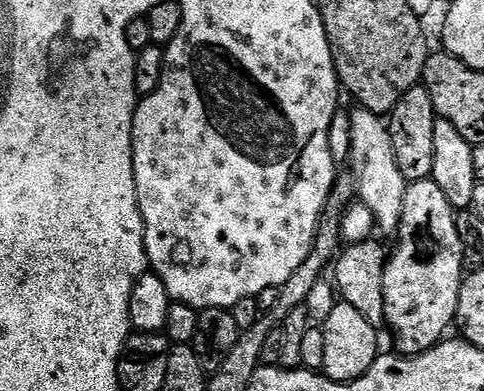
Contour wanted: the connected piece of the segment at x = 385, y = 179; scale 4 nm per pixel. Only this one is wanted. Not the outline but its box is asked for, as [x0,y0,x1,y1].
[348,109,408,232]

